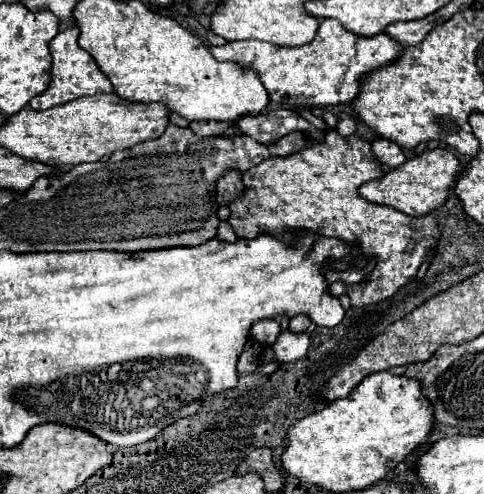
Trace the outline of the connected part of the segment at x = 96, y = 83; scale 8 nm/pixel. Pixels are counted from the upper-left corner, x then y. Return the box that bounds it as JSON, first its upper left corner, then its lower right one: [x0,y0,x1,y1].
[31,28,113,110]

